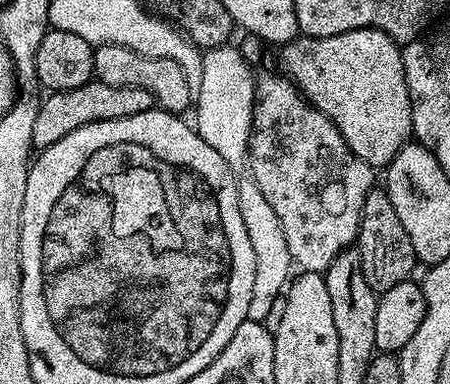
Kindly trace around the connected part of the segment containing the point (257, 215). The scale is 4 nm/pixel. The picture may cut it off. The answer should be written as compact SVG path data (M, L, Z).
M250 180L239 182L239 207L241 208L241 220L245 220L245 232L249 232L249 244L253 244L253 260L255 261L253 297L249 299L247 321L264 323L273 300L282 295L289 285L289 279L293 274L293 263L289 256L289 247L285 244L285 232L281 232L281 220L277 220L277 212L273 212L269 200L265 200L265 196L261 194L261 188L257 188L255 182Z

